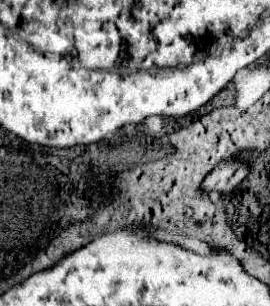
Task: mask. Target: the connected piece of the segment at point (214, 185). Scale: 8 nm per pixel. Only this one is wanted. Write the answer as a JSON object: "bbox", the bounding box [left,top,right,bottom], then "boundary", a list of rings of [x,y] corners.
{"bbox":[202,159,248,195],"boundary":[[[232,159],[228,163],[220,163],[216,169],[212,169],[212,173],[208,173],[206,179],[202,181],[202,189],[204,189],[204,193],[218,191],[220,195],[228,195],[242,183],[242,179],[246,175],[248,175],[246,161]]]}

